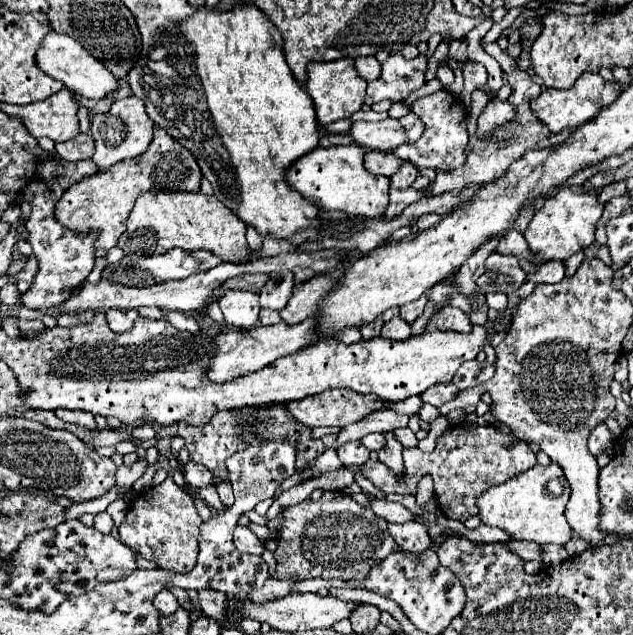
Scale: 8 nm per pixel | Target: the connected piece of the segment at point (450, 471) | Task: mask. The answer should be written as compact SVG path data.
M456 426L452 430L446 430L436 444L436 450L432 454L420 452L418 448L406 448L412 450L412 462L416 466L404 470L404 478L394 478L394 474L382 464L368 460L362 466L362 474L382 492L398 492L398 494L416 494L416 484L422 476L432 476L434 480L434 492L442 506L444 516L452 520L466 522L470 516L478 514L476 500L478 496L488 490L490 486L498 486L538 464L536 454L526 442L516 440L512 434L504 434L502 430L494 426Z

